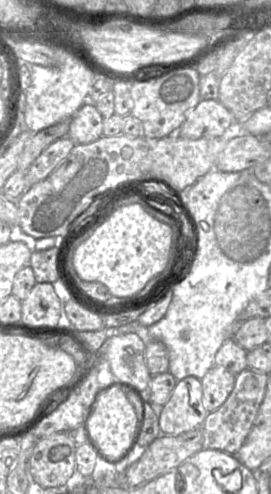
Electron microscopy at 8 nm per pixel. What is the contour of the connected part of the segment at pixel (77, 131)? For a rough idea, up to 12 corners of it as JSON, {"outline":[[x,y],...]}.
{"outline":[[86,101],[73,116],[68,137],[88,144],[103,136],[103,116]]}

